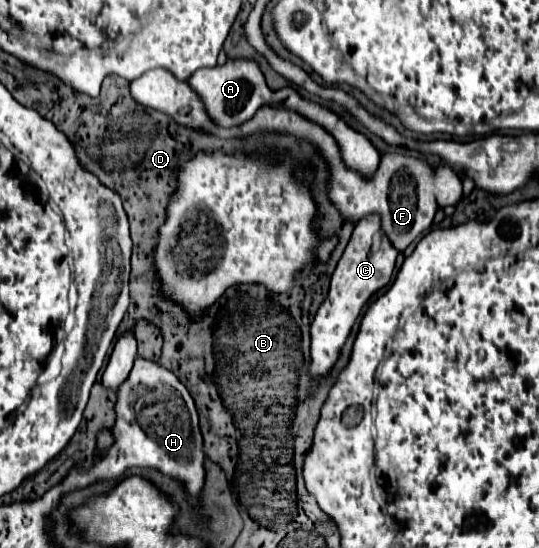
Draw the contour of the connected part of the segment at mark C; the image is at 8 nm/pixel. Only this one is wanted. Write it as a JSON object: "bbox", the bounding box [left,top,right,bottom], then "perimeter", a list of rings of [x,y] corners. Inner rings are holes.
{"bbox":[309,215,399,387],"perimeter":[[[375,215],[365,217],[353,229],[353,235],[345,247],[345,253],[333,271],[329,293],[311,323],[309,375],[311,375],[315,387],[319,385],[315,377],[329,375],[333,371],[335,363],[339,361],[341,349],[349,339],[351,329],[353,329],[363,305],[371,299],[373,293],[377,293],[381,287],[385,287],[391,281],[397,255],[399,253],[393,249],[393,245],[389,243],[389,239],[383,235],[383,231],[379,227],[379,217],[375,217]]]}

